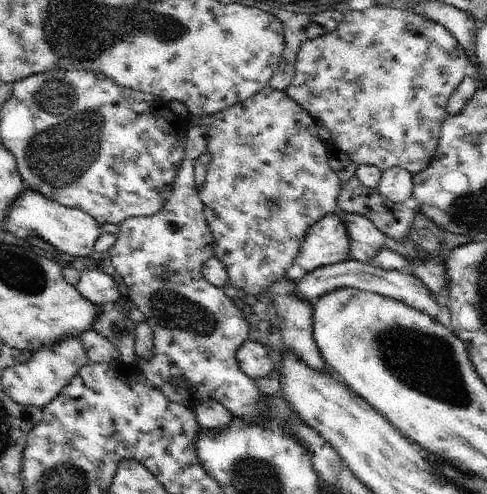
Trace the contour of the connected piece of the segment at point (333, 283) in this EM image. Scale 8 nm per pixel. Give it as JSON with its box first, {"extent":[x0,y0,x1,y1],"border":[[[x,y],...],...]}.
{"extent":[295,258,439,319],"border":[[[347,258],[345,261],[334,265],[317,268],[313,272],[307,273],[301,279],[295,280],[296,295],[309,302],[316,302],[321,296],[334,290],[351,287],[362,291],[369,291],[383,296],[389,296],[395,300],[403,301],[406,305],[414,306],[426,312],[434,319],[439,314],[439,303],[435,297],[430,295],[428,288],[416,279],[409,272],[388,271],[379,267],[374,267],[371,263],[364,263],[355,258]]]}

